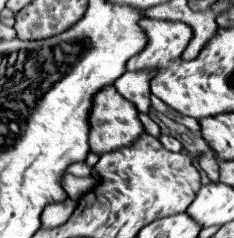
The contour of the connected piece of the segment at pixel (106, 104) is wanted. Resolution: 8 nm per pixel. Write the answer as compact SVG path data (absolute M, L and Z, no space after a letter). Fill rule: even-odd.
M113 86L101 88L93 96L93 116L89 116L90 150L100 156L109 150L133 144L143 132L137 108Z

